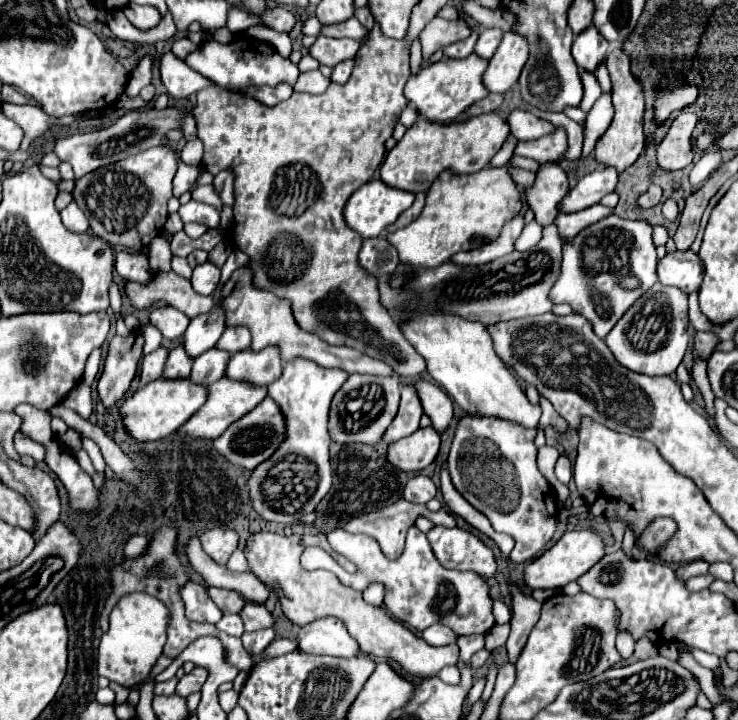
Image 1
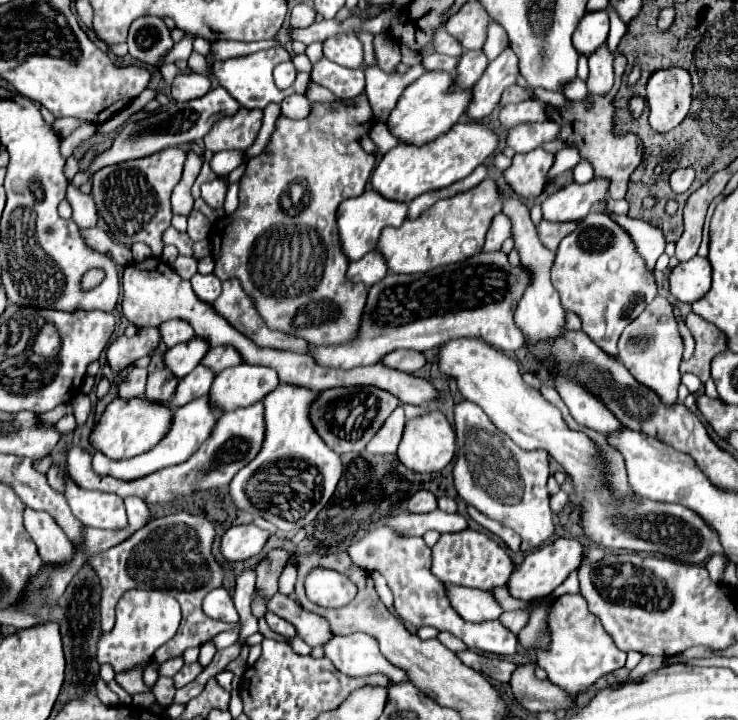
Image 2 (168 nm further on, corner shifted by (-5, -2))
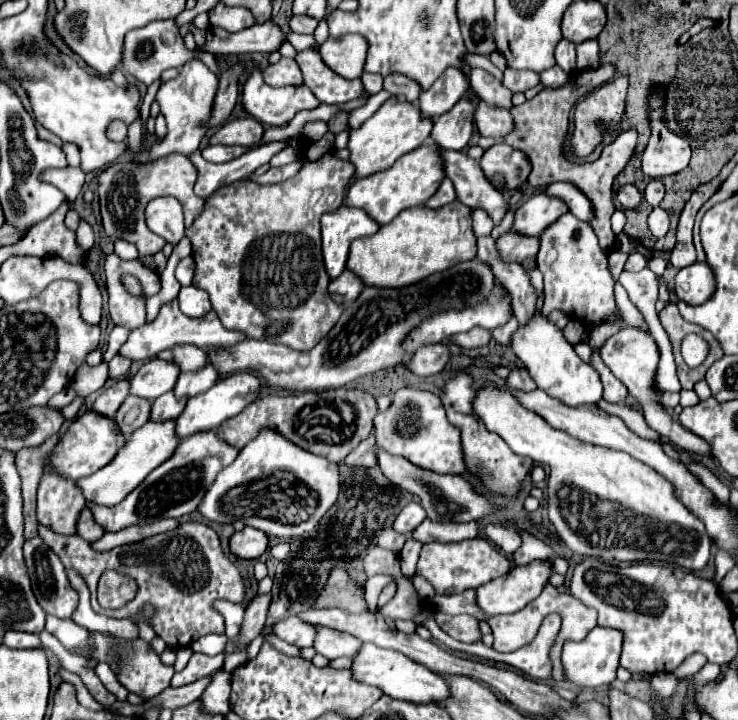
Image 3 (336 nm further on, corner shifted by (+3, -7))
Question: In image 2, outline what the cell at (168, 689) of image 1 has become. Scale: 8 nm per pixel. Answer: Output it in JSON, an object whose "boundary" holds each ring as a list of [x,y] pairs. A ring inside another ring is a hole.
{"boundary":[[[200,662],[184,664],[182,670],[174,676],[174,684],[176,684],[176,688],[182,688],[182,686],[186,686],[188,682],[192,682],[192,680],[202,672],[202,670],[204,670],[204,666],[202,666]]]}

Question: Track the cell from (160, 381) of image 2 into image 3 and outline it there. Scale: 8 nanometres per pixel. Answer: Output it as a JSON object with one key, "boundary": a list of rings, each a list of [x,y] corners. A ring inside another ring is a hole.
{"boundary":[[[130,395],[122,403],[122,407],[114,415],[114,419],[120,425],[122,433],[132,435],[138,427],[142,427],[150,419],[150,401],[134,399],[134,395]]]}

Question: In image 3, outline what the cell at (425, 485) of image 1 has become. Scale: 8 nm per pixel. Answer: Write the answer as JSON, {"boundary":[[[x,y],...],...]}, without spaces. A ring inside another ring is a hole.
{"boundary":[[[408,503],[408,505],[400,511],[400,515],[396,517],[396,521],[394,521],[392,527],[394,527],[398,533],[410,535],[410,533],[414,531],[414,527],[418,527],[424,519],[426,519],[424,507],[422,507],[420,503]]]}

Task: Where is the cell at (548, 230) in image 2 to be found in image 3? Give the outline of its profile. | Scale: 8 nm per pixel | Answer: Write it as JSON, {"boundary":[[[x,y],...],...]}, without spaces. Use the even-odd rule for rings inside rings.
{"boundary":[[[512,227],[504,231],[498,239],[498,251],[504,261],[516,261],[522,263],[524,259],[532,259],[538,255],[540,247],[540,237],[528,237],[528,235],[518,235]]]}

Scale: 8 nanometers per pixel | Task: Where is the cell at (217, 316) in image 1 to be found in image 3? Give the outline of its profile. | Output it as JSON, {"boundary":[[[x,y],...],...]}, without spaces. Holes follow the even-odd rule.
{"boundary":[[[164,359],[146,361],[138,373],[130,381],[130,395],[138,395],[154,401],[162,393],[174,389],[174,379],[178,379],[178,363],[170,363]]]}

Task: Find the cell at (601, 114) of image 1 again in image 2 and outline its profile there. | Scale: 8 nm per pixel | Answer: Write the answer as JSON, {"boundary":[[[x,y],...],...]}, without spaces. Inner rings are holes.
{"boundary":[[[606,44],[600,46],[594,54],[590,54],[590,58],[588,58],[590,76],[586,80],[590,92],[604,94],[612,88],[612,82],[614,82],[612,62],[614,62],[614,54],[606,48]]]}

